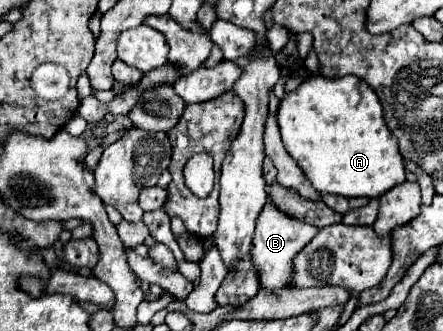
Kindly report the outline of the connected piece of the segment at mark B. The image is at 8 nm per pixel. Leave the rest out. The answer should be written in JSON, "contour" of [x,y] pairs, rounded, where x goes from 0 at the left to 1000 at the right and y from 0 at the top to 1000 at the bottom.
{"contour":[[[609,607],[600,613],[600,625],[591,631],[582,674],[578,674],[578,698],[573,698],[573,728],[569,728],[569,795],[582,813],[582,849],[591,873],[609,873],[609,879],[628,879],[641,867],[659,867],[655,837],[664,837],[664,776],[673,770],[673,758],[682,746],[691,746],[709,710],[718,704],[718,692],[709,692],[709,680],[668,668],[646,656],[641,644],[632,644]]]}

